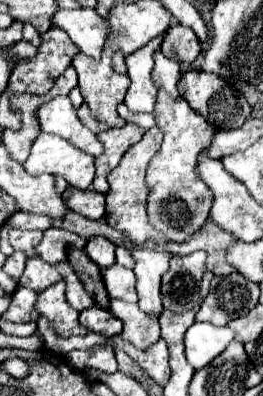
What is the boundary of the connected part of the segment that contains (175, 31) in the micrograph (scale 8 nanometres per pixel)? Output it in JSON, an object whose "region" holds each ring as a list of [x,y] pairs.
{"region":[[[174,25],[166,31],[160,49],[168,59],[180,63],[192,63],[200,55],[200,41],[190,27]]]}

